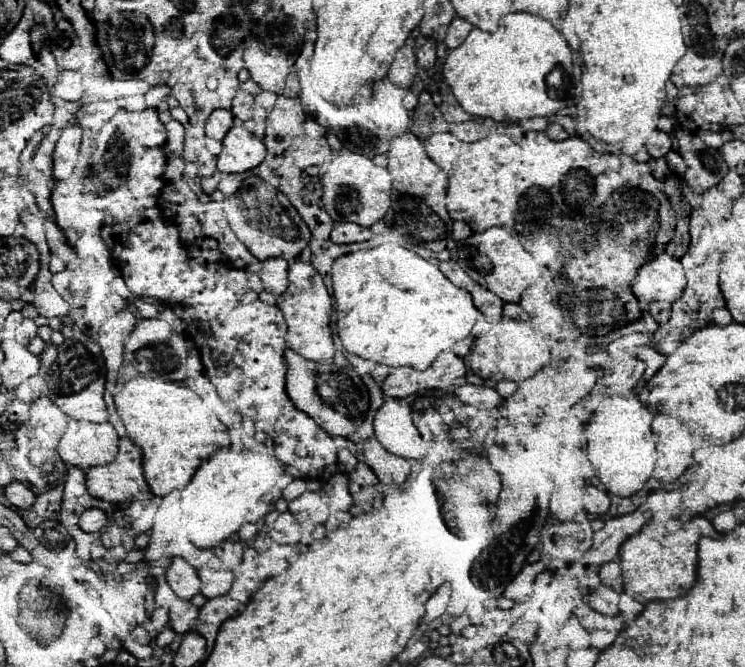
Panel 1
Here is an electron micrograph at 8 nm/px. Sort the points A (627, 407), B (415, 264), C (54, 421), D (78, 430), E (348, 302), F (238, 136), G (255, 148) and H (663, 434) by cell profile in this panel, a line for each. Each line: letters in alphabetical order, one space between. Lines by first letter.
A
B E
C
D
F G
H

